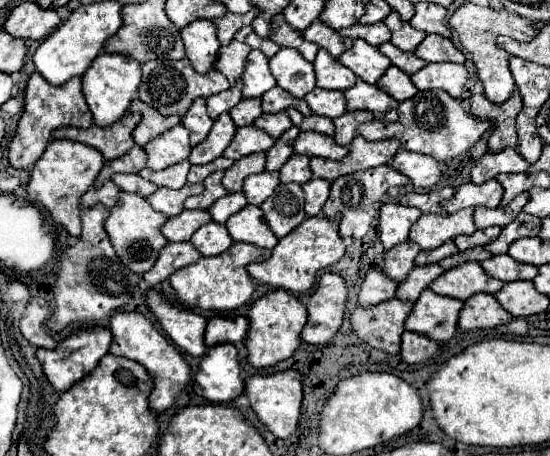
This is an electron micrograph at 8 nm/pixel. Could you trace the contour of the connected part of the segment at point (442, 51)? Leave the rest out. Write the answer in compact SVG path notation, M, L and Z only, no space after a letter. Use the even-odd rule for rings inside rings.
M427 35L419 47L415 49L415 55L431 61L453 61L453 63L465 63L465 55L451 43L451 39L445 39L441 35Z

